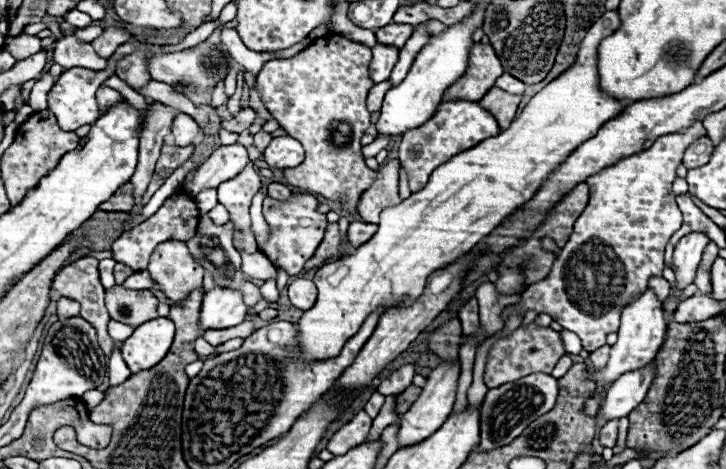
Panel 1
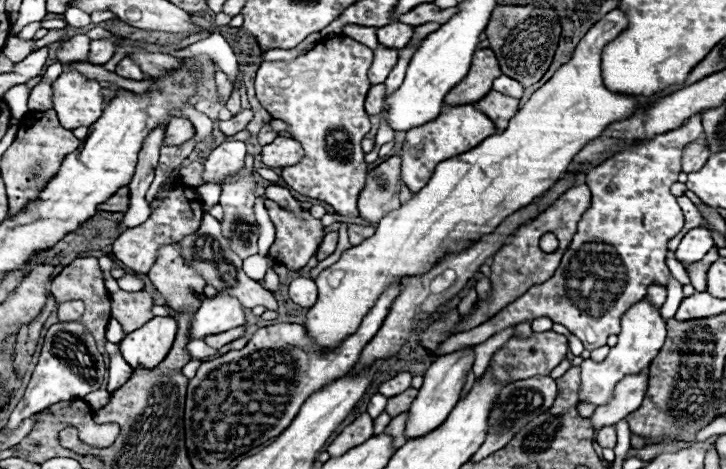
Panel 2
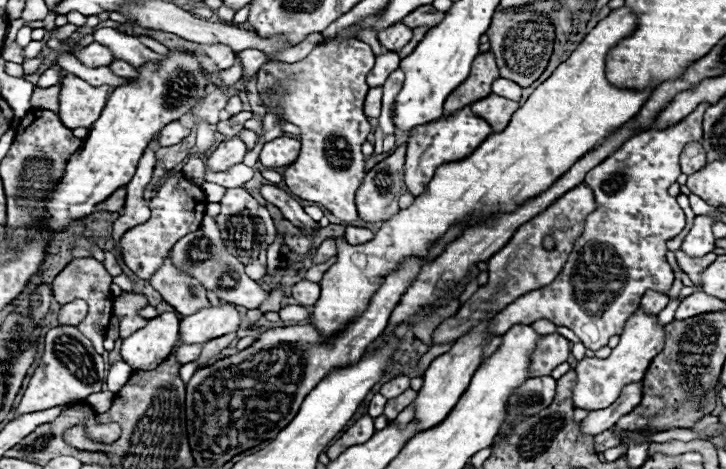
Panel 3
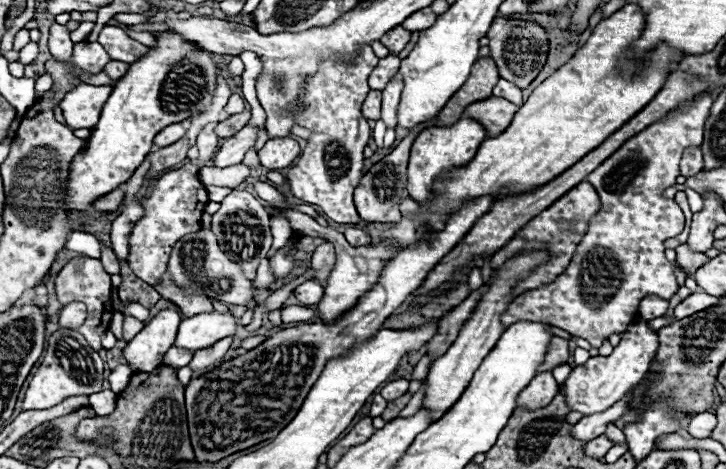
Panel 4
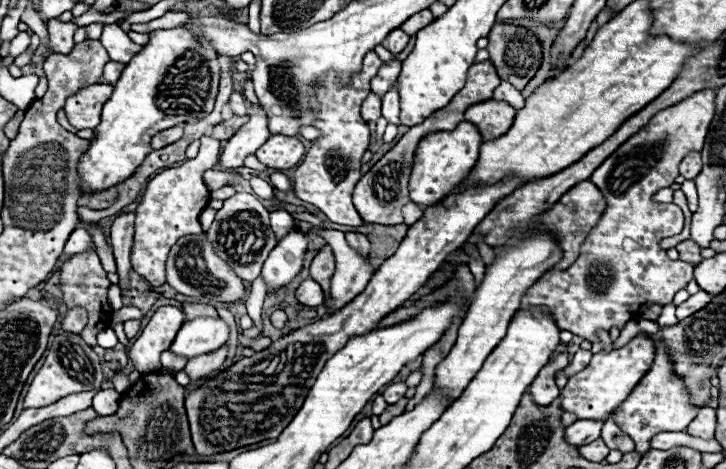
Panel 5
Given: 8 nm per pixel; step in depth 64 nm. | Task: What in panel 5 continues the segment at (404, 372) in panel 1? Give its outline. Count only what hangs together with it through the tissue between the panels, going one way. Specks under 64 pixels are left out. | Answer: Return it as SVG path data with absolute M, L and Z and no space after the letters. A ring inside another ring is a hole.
M396 382L396 384L390 384L386 390L384 390L384 398L386 398L386 402L388 404L396 404L402 396L404 396L404 392L406 392L406 384L404 382Z

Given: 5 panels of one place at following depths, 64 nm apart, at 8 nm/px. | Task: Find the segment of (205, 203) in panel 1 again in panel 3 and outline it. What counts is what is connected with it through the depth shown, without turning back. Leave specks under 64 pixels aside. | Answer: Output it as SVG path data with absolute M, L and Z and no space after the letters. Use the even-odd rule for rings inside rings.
M204 182L202 188L204 188L204 194L206 194L208 202L220 202L222 196L224 196L224 190L226 190L226 188L222 188L218 184L210 184L210 182Z

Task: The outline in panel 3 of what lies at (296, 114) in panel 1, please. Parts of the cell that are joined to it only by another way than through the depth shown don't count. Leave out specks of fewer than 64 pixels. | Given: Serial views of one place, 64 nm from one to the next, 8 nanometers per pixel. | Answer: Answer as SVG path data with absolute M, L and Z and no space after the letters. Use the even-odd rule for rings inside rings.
M352 40L352 44L336 44L328 42L318 48L314 48L308 58L290 64L290 66L276 66L276 64L264 64L258 72L258 92L262 94L264 90L272 88L276 80L288 88L288 92L280 100L280 116L284 116L286 122L296 124L302 130L300 142L302 150L298 160L284 172L284 182L302 200L314 202L328 210L332 216L336 216L342 222L352 222L358 218L354 196L356 190L360 188L360 182L364 178L364 154L362 154L362 144L366 142L366 136L370 134L370 124L364 116L364 98L368 94L368 84L366 84L366 74L374 68L374 52L368 44L360 40Z

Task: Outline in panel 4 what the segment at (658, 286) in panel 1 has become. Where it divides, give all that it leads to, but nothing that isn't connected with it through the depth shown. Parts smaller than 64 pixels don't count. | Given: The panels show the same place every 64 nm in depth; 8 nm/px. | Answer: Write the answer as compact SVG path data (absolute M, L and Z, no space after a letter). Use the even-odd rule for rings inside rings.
M648 296L640 302L640 318L644 320L654 320L660 318L668 310L668 300L660 300L654 296Z

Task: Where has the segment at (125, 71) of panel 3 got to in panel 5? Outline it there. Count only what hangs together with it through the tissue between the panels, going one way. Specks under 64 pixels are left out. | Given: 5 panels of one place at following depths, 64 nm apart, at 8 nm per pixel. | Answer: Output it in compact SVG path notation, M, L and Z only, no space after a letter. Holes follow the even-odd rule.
M108 62L106 66L104 66L104 80L108 82L108 84L116 84L116 80L120 78L120 74L122 74L122 70L124 70L124 64L120 64L120 62Z

